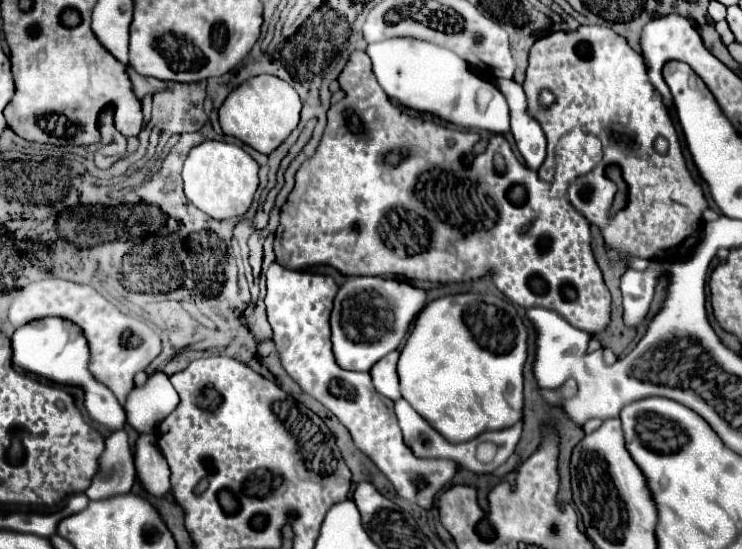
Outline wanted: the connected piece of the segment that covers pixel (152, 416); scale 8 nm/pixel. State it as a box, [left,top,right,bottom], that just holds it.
[123,372,179,432]

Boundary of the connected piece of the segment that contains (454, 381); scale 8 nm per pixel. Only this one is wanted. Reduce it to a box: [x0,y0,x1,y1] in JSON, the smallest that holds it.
[397,294,527,442]

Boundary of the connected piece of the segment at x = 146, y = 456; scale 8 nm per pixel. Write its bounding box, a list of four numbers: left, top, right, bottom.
[135,434,169,496]

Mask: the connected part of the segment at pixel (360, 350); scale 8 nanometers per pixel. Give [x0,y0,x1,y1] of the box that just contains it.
[331,276,427,372]

